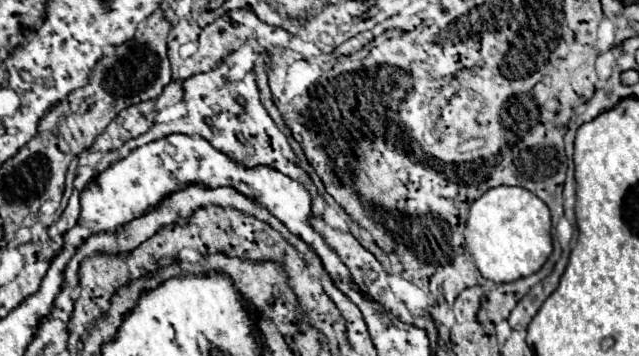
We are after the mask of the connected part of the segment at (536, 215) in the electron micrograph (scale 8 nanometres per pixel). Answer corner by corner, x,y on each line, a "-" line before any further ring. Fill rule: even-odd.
491,188
471,204
465,226
465,242
483,278
493,282
515,282
531,276
547,262
553,250
549,208
525,188

